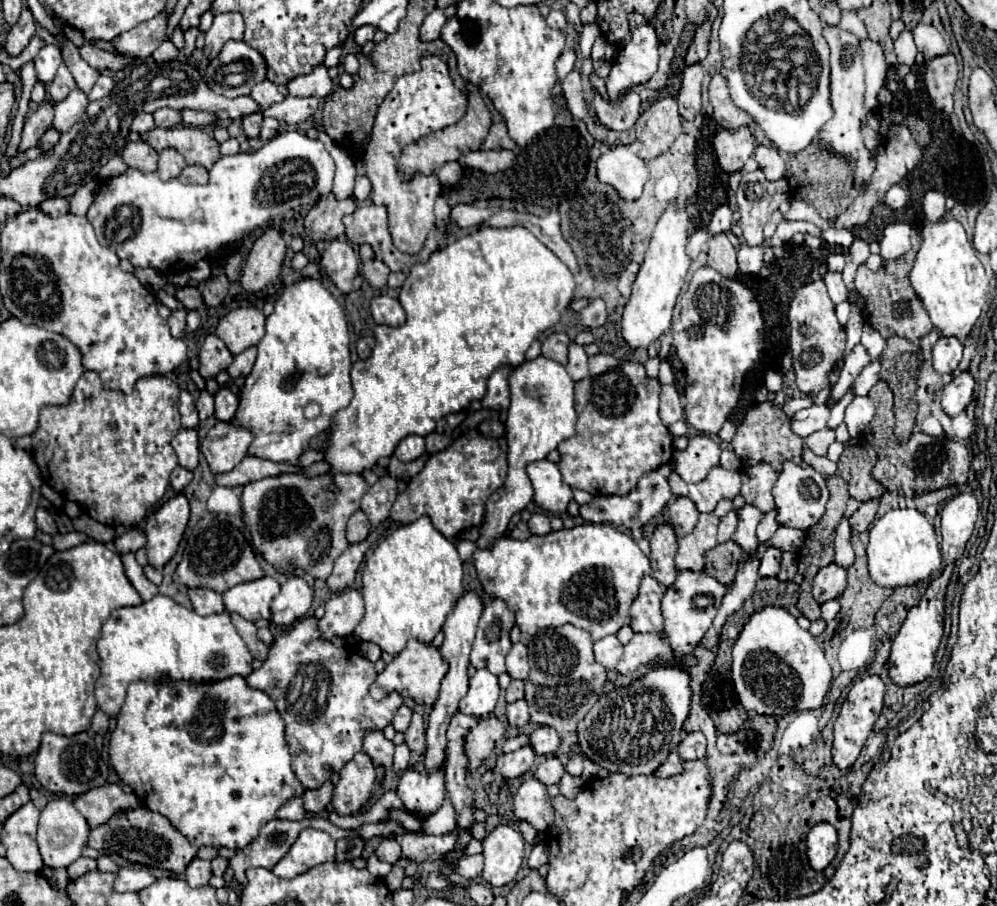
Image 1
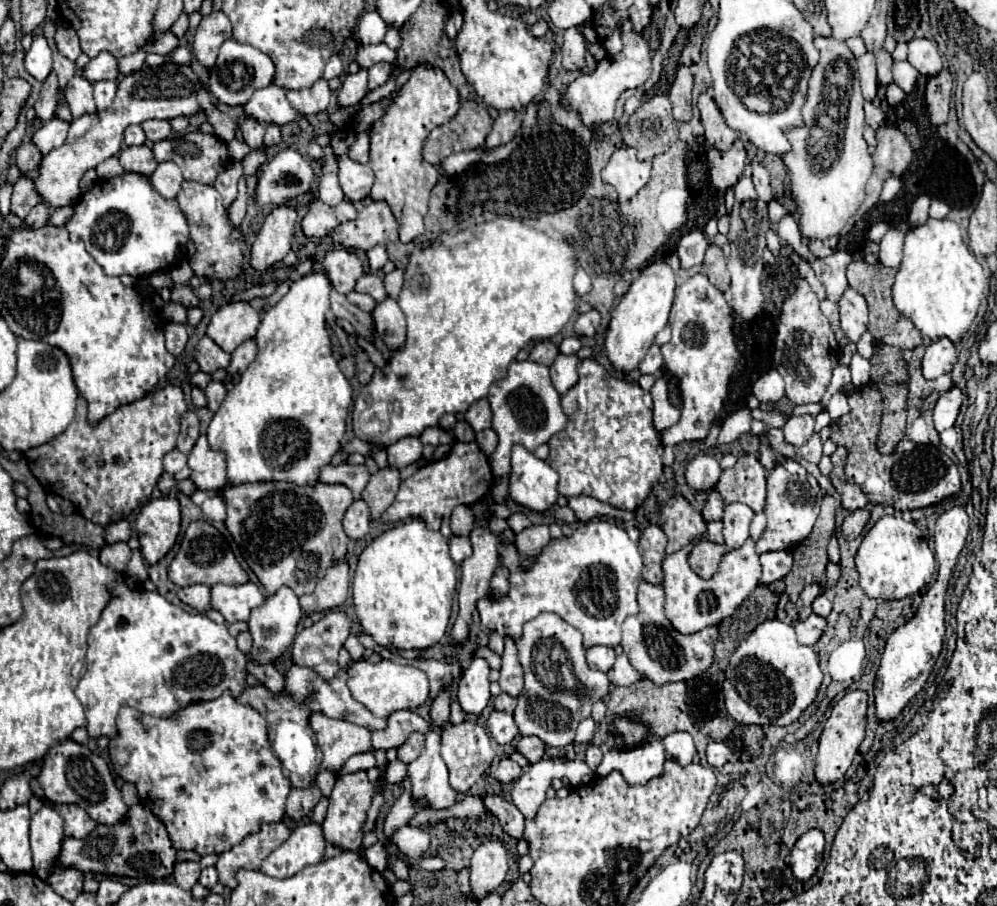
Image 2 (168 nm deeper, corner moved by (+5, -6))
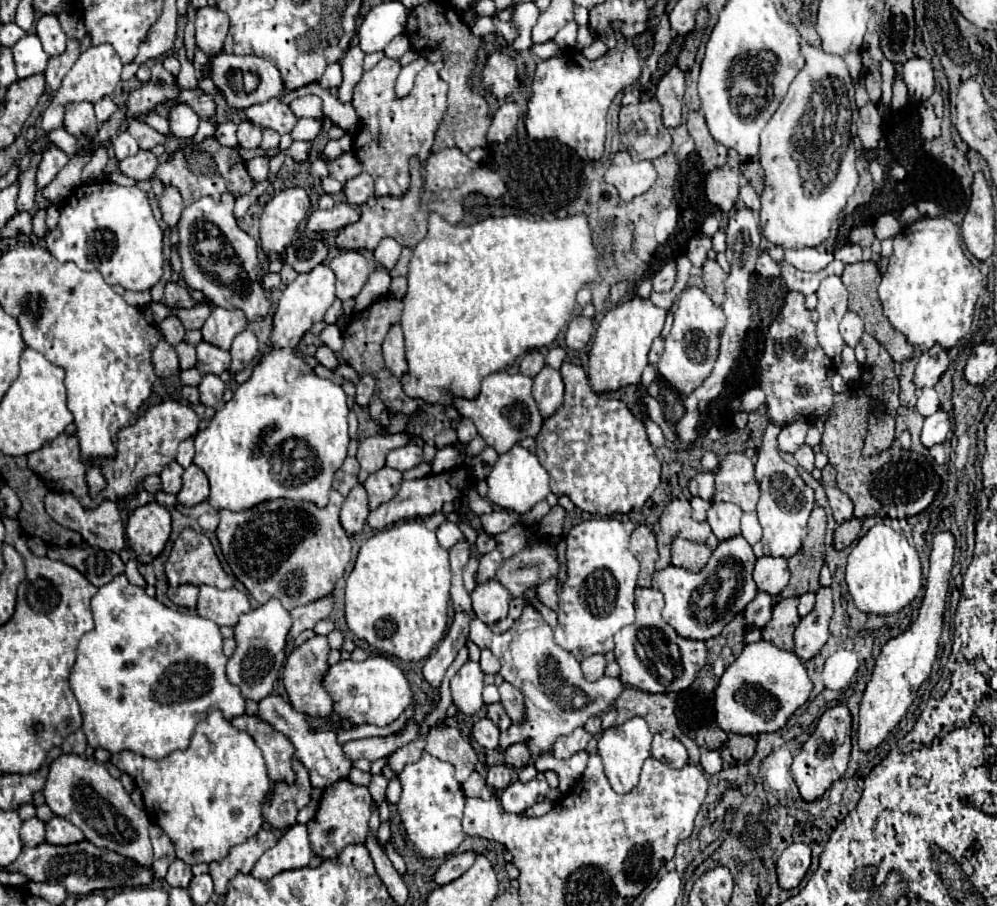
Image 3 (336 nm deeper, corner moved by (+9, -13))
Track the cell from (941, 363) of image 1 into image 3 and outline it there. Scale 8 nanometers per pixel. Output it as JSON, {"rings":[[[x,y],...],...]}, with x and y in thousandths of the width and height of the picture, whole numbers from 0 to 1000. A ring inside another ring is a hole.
{"rings":[[[937,381],[935,385],[927,387],[921,403],[919,403],[919,412],[917,412],[917,425],[919,427],[937,427],[941,423],[941,418],[947,414],[947,409],[951,407],[953,396],[951,396],[951,387],[945,381]]]}

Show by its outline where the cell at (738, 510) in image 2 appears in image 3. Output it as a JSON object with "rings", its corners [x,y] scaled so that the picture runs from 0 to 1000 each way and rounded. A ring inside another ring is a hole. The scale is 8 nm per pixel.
{"rings":[[[714,555],[710,564],[710,579],[714,582],[714,588],[720,593],[720,597],[728,597],[742,591],[744,566],[746,564],[736,555]]]}

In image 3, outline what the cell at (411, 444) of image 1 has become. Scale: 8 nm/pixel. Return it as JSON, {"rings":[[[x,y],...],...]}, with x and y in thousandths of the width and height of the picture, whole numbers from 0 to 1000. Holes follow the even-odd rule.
{"rings":[[[415,489],[395,496],[387,504],[387,515],[399,518],[399,520],[409,520],[421,511],[423,511],[423,493],[419,493]]]}

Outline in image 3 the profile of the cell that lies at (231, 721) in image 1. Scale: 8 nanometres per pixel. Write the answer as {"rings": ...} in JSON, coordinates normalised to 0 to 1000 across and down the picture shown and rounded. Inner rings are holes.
{"rings":[[[213,785],[197,800],[197,809],[185,829],[173,829],[169,836],[158,840],[144,838],[132,829],[122,829],[120,833],[112,833],[110,840],[122,853],[128,853],[134,860],[136,869],[142,875],[148,902],[152,908],[158,908],[164,915],[164,919],[175,930],[177,946],[189,955],[223,950],[235,933],[245,930],[263,915],[263,891],[271,884],[275,864],[269,855],[263,829],[255,816],[247,807],[237,805],[221,785]]]}

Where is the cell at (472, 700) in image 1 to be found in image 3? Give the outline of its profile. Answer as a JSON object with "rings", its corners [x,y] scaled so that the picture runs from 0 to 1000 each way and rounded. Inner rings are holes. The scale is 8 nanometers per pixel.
{"rings":[[[467,730],[463,738],[455,745],[451,752],[453,760],[453,772],[455,778],[459,780],[461,787],[465,789],[475,789],[483,783],[483,760],[485,760],[485,743],[481,738],[481,732]]]}

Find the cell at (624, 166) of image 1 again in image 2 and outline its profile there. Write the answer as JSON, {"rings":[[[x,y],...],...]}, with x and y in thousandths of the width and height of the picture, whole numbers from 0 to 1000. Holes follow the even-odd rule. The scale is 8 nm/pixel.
{"rings":[[[624,161],[604,188],[604,199],[618,208],[622,223],[630,223],[652,199],[652,179],[642,179],[636,163]]]}

